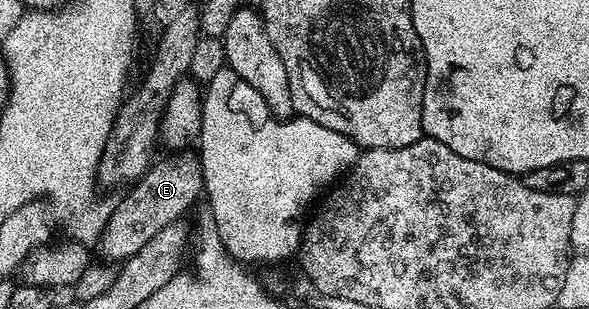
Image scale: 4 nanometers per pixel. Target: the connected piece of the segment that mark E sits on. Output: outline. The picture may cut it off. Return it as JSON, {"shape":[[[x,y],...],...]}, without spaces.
{"shape":[[[180,151],[168,155],[165,161],[157,160],[149,165],[139,181],[127,190],[128,193],[120,202],[112,205],[112,213],[98,238],[98,246],[115,263],[123,263],[133,257],[162,227],[177,224],[180,216],[195,203],[201,200],[204,193],[204,176],[199,156],[192,151]]]}

